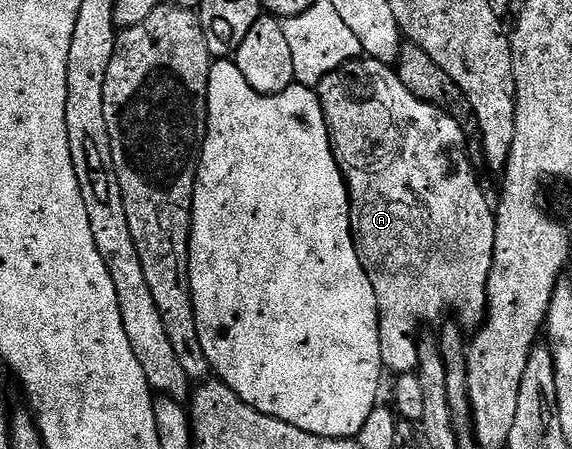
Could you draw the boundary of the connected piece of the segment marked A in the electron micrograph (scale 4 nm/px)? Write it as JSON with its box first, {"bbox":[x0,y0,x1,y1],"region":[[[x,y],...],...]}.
{"bbox":[317,58,495,373],"region":[[[360,58],[342,64],[336,72],[325,77],[317,85],[317,95],[323,107],[323,117],[327,123],[327,133],[331,139],[331,149],[335,155],[337,166],[347,183],[347,193],[351,199],[351,236],[355,239],[355,249],[359,255],[361,266],[373,282],[373,294],[377,294],[377,310],[379,311],[379,337],[381,338],[381,358],[383,367],[388,373],[414,373],[419,366],[419,327],[426,320],[435,320],[442,312],[455,308],[459,315],[458,323],[464,329],[475,330],[482,325],[487,314],[487,283],[489,270],[493,266],[493,250],[495,249],[495,214],[493,204],[487,201],[479,180],[475,177],[475,168],[471,165],[471,156],[467,153],[467,142],[463,138],[460,121],[448,112],[442,112],[437,106],[409,94],[399,80],[399,73],[394,67],[382,64],[380,60]]]}

